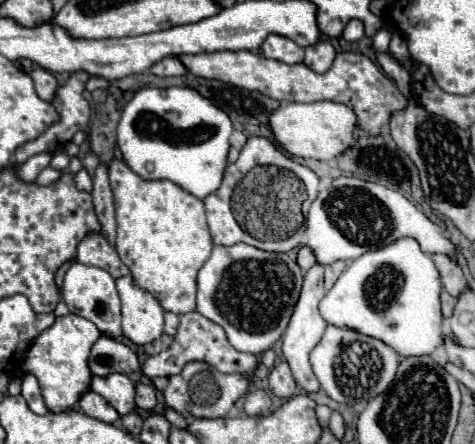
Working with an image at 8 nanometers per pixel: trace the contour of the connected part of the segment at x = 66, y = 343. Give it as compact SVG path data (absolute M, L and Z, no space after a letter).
M68 314L56 318L56 322L48 330L44 330L30 346L22 368L24 372L30 372L38 378L46 408L50 412L64 412L68 408L74 408L78 398L88 390L88 382L92 378L88 368L88 354L92 344L100 336L100 330L90 320L80 318L76 314Z

